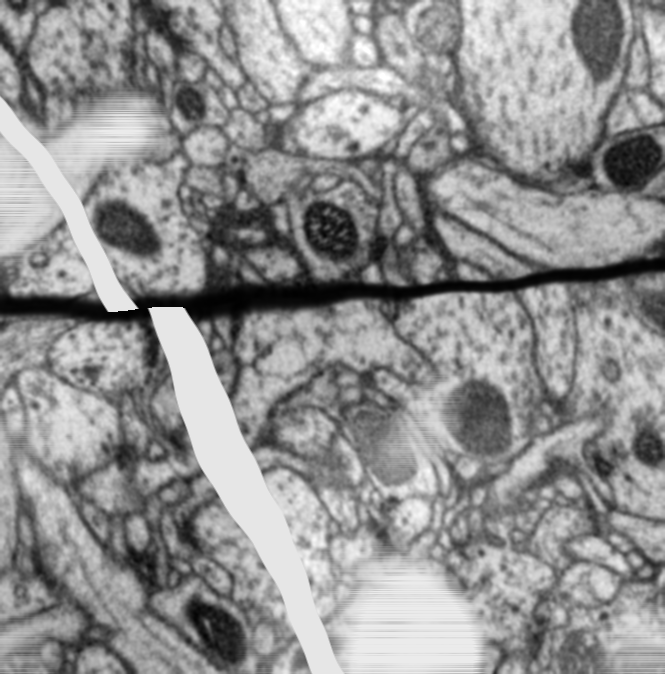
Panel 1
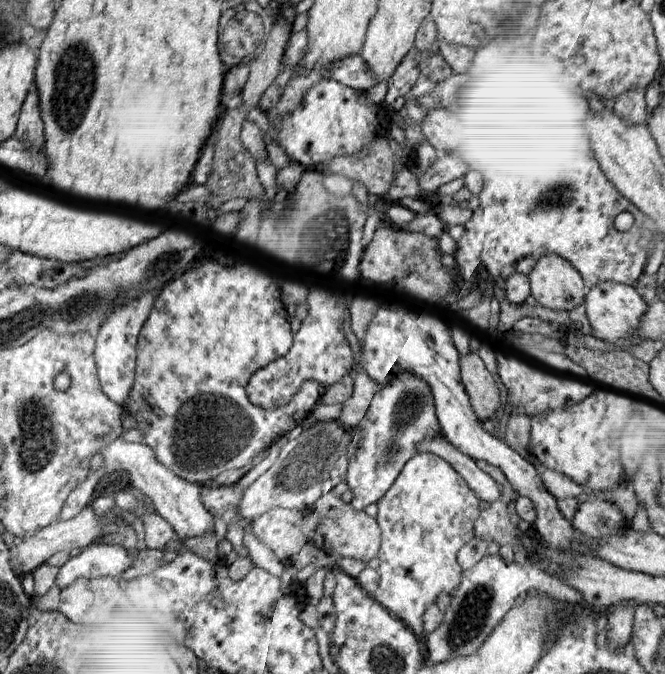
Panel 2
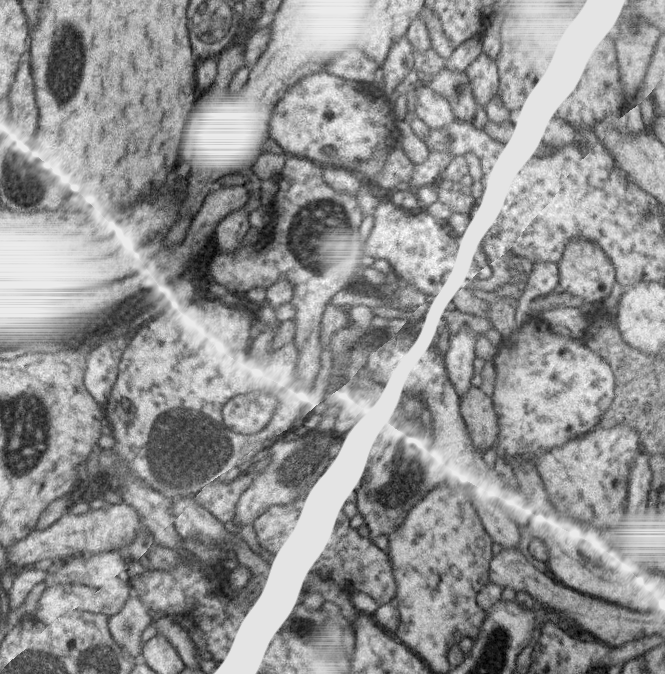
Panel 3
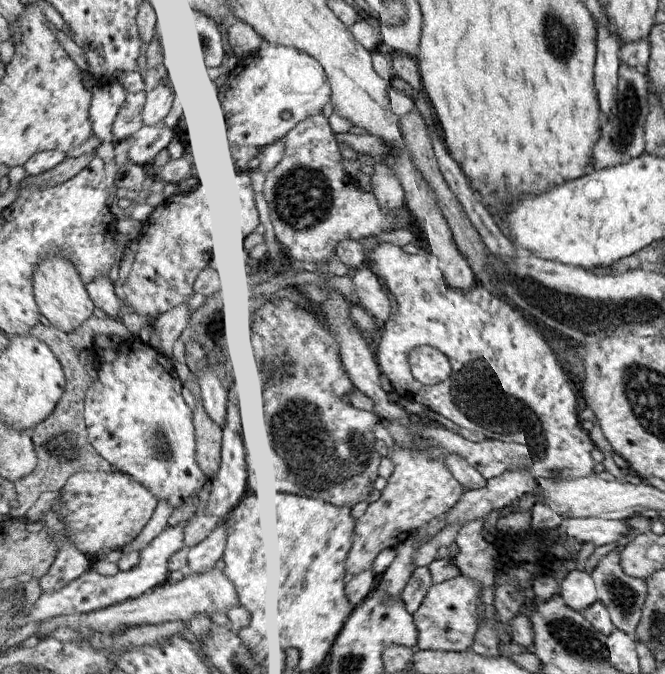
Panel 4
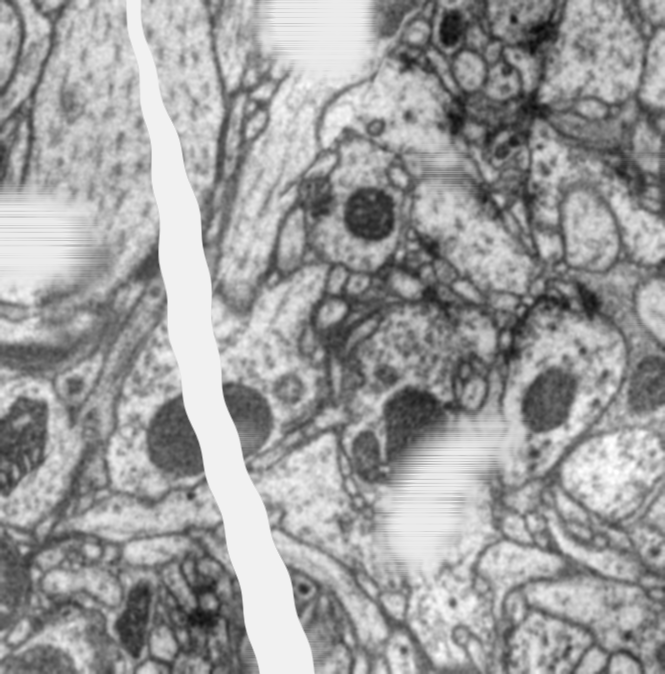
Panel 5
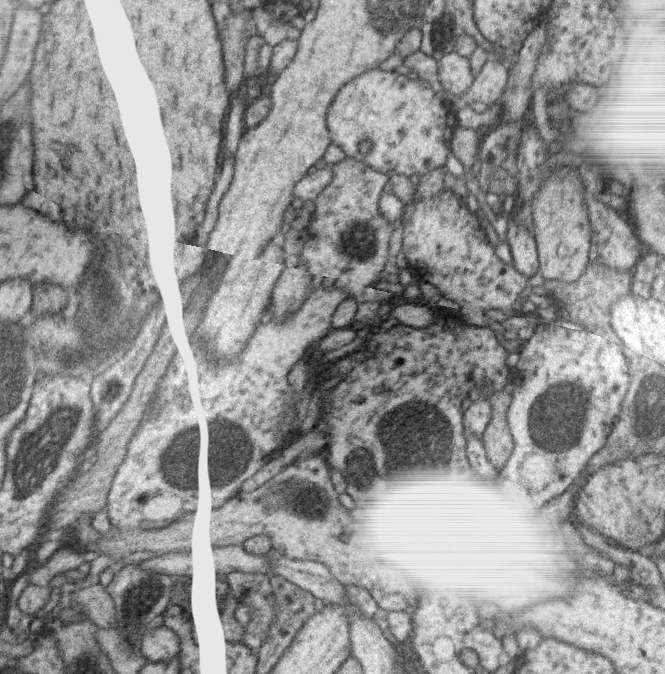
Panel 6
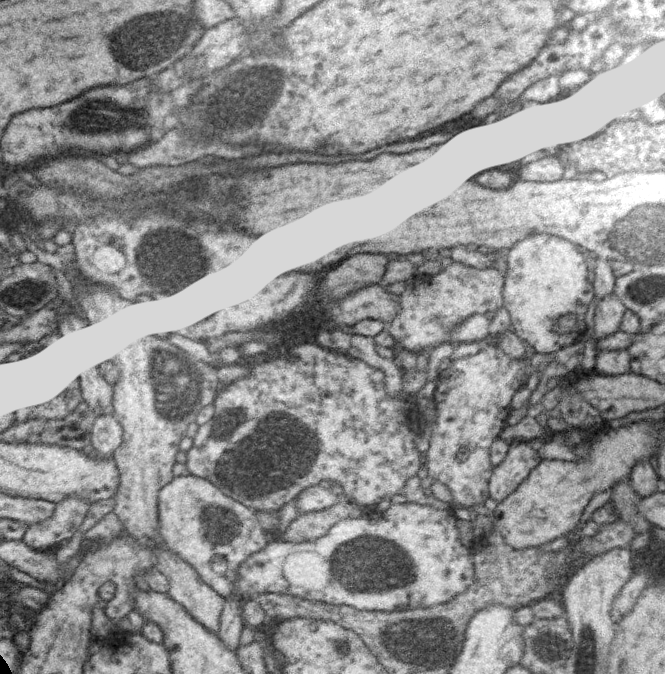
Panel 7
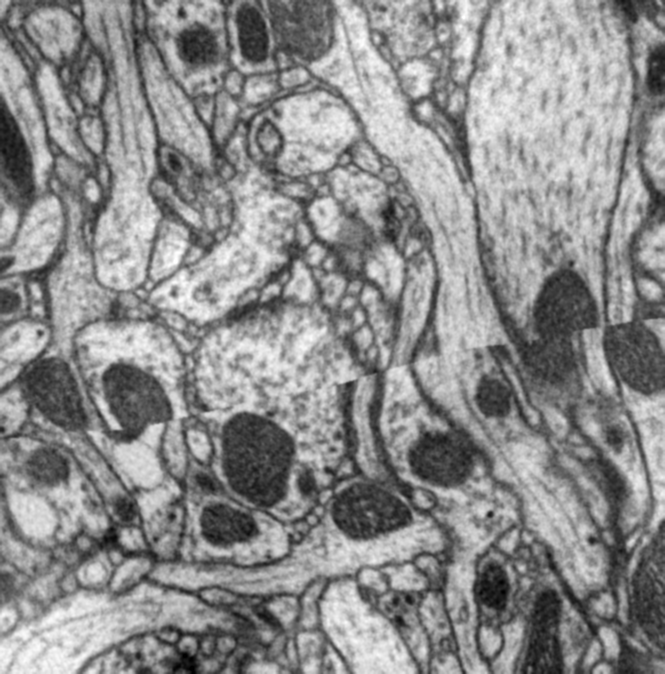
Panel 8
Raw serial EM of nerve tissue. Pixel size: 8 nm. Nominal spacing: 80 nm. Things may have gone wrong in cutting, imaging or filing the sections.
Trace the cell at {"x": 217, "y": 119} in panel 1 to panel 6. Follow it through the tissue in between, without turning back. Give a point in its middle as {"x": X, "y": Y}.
{"x": 490, "y": 84}

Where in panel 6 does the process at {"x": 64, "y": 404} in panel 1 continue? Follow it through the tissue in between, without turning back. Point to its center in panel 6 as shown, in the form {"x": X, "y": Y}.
{"x": 631, "y": 503}

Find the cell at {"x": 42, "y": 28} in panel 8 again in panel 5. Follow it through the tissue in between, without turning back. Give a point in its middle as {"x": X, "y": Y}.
{"x": 662, "y": 5}

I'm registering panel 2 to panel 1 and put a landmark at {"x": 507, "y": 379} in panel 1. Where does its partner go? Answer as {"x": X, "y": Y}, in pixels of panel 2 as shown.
{"x": 175, "y": 393}

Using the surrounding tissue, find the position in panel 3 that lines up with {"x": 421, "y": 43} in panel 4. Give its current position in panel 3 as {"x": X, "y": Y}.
{"x": 188, "y": 60}

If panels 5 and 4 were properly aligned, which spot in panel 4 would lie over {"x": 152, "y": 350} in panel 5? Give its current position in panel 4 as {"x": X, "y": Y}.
{"x": 520, "y": 348}

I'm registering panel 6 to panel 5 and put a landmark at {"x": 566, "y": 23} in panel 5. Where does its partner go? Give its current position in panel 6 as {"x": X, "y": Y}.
{"x": 552, "y": 9}

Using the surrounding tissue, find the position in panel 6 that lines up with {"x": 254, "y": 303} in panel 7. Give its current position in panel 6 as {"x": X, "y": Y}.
{"x": 255, "y": 402}

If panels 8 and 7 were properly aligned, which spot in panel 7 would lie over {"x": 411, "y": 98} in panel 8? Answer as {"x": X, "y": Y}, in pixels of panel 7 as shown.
{"x": 522, "y": 186}

